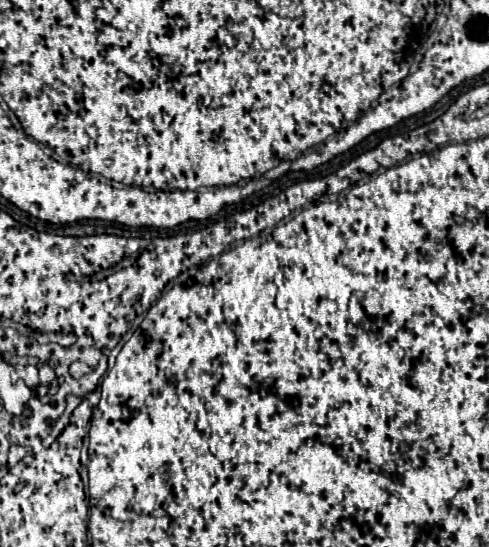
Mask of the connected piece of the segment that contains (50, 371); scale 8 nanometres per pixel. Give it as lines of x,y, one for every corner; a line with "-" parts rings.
47,362
39,363
39,385
50,387
52,382
57,379
54,369

